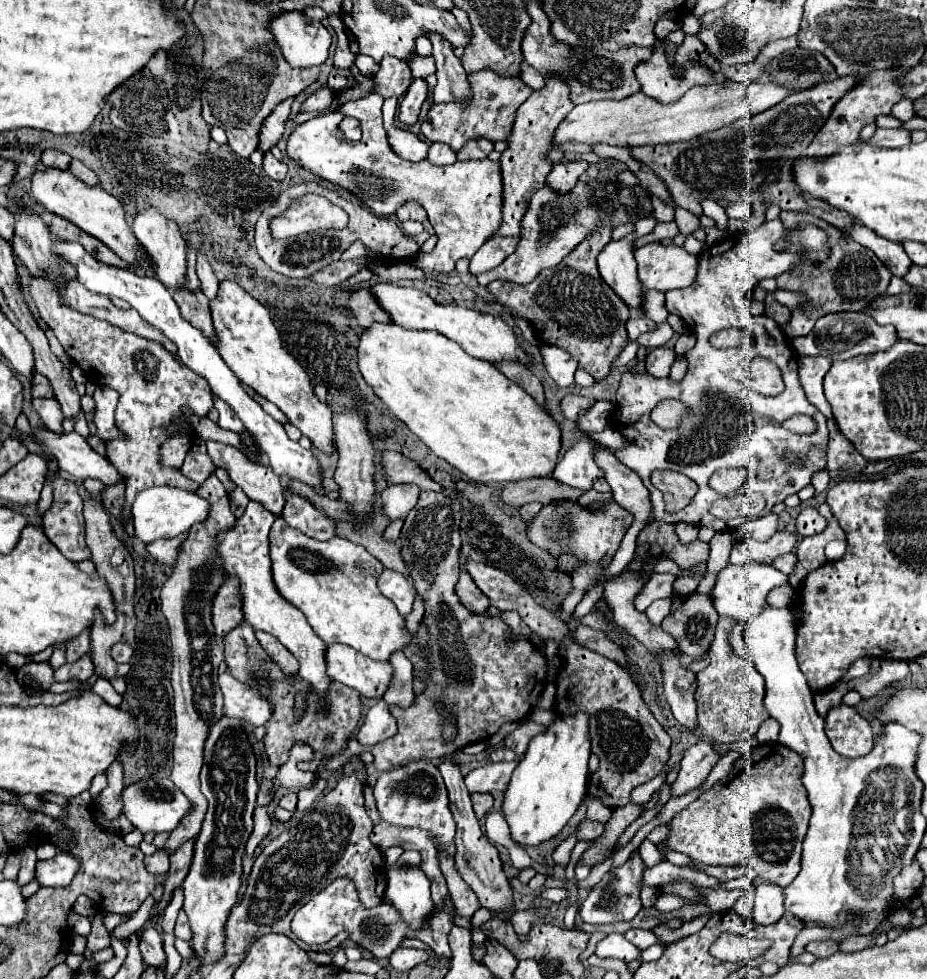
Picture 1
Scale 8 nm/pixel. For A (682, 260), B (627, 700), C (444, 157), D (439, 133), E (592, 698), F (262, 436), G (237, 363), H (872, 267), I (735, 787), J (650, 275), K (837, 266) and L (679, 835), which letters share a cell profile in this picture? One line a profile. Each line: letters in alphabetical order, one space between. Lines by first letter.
A J
B E
C
D
F
G
H K
I L

